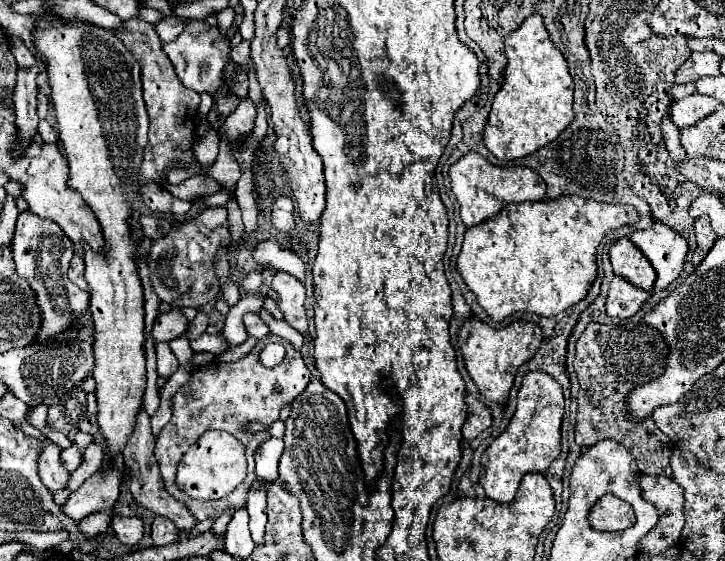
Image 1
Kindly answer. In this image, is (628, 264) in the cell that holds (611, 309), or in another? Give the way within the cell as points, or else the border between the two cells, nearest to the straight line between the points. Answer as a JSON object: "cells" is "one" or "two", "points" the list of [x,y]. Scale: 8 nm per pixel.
{"cells":"two","points":[[615,275],[623,277],[628,283],[633,283],[636,287],[639,287],[641,290],[651,292]]}

